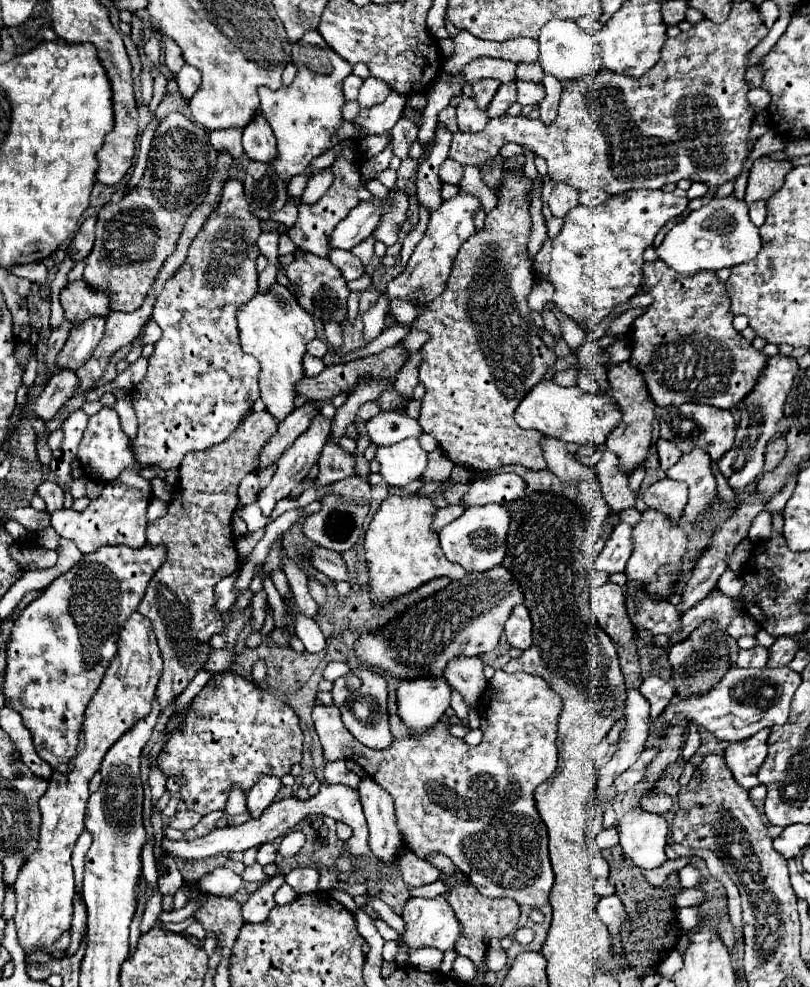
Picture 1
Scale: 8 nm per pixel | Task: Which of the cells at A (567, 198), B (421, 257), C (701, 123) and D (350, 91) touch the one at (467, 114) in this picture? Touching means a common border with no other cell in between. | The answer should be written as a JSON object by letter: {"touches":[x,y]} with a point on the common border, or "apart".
{"A":"apart","B":"apart","C":{"touches":[475,131]},"D":"apart"}

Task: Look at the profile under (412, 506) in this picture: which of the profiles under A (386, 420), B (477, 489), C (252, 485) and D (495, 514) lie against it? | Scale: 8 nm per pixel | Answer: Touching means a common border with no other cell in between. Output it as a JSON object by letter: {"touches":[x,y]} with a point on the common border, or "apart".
{"A":"apart","B":"apart","C":"apart","D":{"touches":[446,557]}}

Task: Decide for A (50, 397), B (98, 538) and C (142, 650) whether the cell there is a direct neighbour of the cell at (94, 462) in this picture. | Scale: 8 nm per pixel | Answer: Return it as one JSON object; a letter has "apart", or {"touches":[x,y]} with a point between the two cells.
{"A":"apart","B":{"touches":[120,474]},"C":"apart"}

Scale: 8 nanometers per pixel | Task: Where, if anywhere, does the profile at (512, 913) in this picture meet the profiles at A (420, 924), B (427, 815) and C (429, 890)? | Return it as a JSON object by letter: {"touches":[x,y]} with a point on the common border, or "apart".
{"A":{"touches":[456,918]},"B":{"touches":[491,896]},"C":{"touches":[445,885]}}

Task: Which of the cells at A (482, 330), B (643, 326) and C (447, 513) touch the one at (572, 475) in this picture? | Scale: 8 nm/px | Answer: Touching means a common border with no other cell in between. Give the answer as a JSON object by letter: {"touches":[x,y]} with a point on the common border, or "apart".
{"A":{"touches":[542,451]},"B":"apart","C":"apart"}

